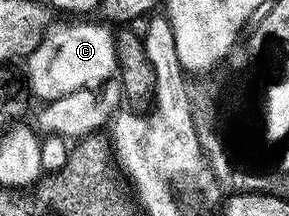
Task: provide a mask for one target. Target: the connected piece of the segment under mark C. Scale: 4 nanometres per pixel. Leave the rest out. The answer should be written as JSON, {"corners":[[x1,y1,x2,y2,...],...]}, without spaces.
{"corners":[[95,23,66,27,56,24,49,29,43,46,34,56,38,64,30,70,32,90,43,103,49,104,82,90,100,91,107,81,117,77,120,69,115,31]]}

